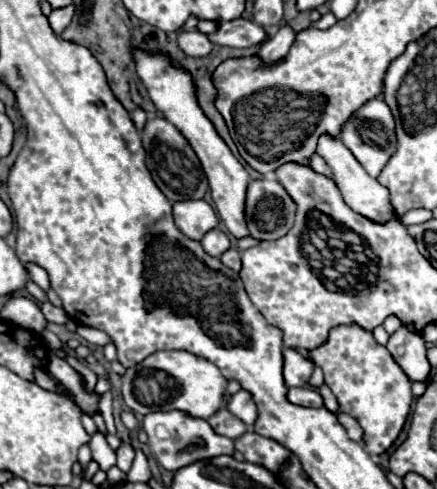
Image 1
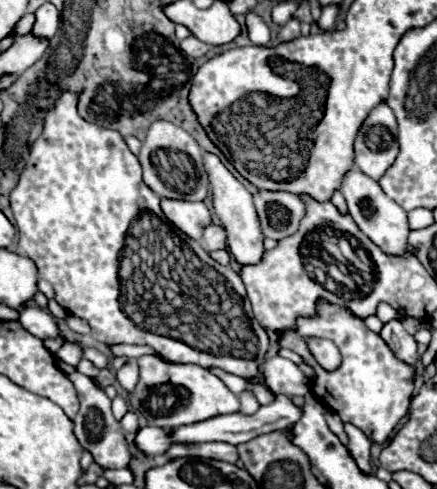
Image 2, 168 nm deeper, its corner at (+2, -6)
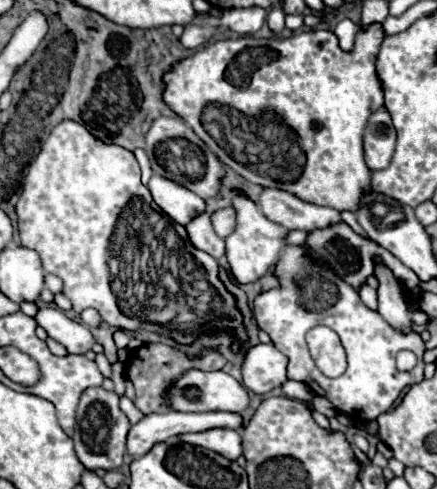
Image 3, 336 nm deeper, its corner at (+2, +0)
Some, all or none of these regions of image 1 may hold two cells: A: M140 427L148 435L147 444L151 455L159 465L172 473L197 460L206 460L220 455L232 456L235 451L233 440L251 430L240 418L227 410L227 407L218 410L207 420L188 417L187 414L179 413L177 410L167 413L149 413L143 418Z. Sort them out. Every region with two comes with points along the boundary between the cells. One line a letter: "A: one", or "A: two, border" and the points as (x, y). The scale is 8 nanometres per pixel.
A: two, border (207, 420), (207, 423), (217, 433), (225, 435), (232, 440)

